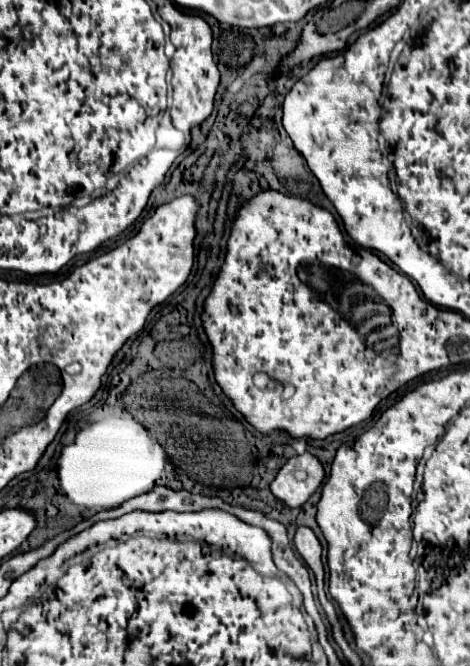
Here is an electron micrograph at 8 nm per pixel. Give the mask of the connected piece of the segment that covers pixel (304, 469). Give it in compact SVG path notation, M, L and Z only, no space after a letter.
M308 451L300 457L292 457L270 483L270 491L276 499L288 507L302 507L310 495L322 485L324 467Z

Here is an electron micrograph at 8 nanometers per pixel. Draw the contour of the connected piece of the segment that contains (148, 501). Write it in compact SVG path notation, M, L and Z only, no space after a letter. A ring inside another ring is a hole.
M154 487L150 493L144 493L140 497L134 497L130 501L124 501L120 507L110 509L110 511L100 511L94 517L78 523L70 533L80 533L88 527L92 527L96 521L102 519L116 519L132 511L176 511L176 513L188 513L188 511L202 511L202 509L222 509L232 515L236 515L240 521L254 525L254 511L244 509L244 507L232 507L226 505L220 497L204 497L204 495L194 495L190 491L172 491L168 487Z

